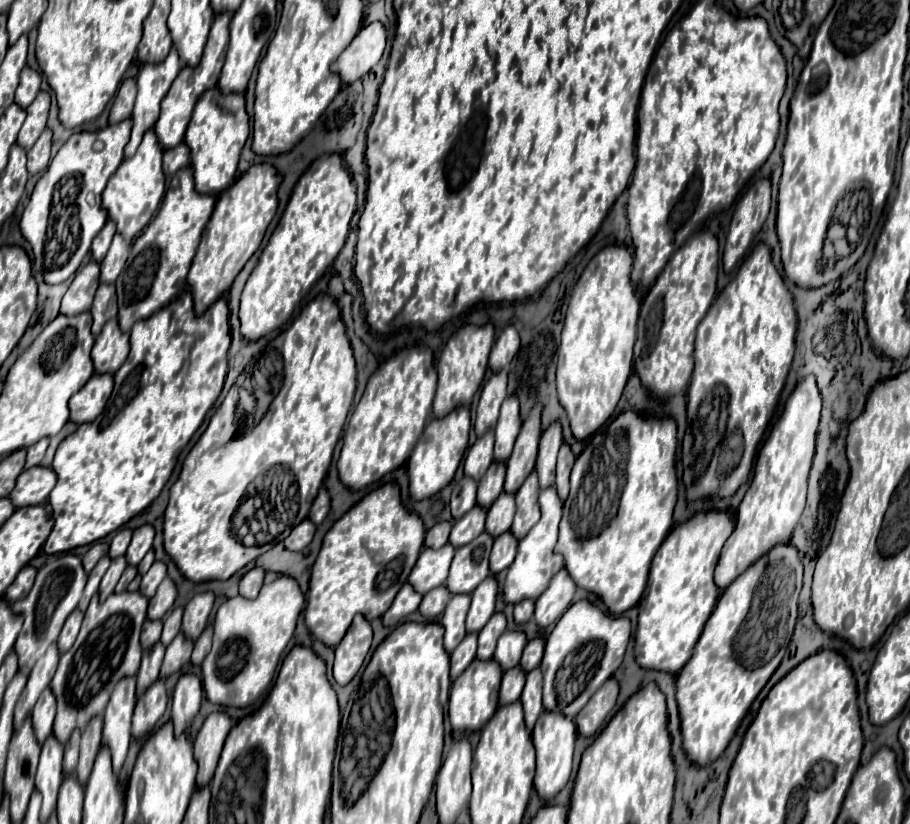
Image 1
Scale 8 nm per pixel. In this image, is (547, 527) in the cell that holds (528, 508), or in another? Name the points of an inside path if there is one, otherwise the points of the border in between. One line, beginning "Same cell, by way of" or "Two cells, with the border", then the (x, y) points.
Two cells, with the border (519, 541), (525, 538), (528, 532), (540, 521), (541, 510), (538, 506), (538, 498), (541, 490)

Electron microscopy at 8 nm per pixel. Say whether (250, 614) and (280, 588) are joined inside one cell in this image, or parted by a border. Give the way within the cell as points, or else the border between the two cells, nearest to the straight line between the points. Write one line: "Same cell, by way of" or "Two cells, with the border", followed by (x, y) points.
Same cell, by way of (265, 601)

